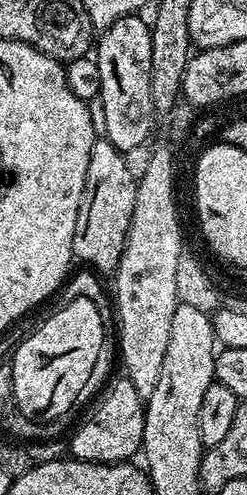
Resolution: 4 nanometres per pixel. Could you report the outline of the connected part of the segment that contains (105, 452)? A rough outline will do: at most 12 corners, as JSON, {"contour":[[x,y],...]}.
{"contour":[[118,376],[71,434],[70,457],[126,462],[143,448],[145,400]]}

